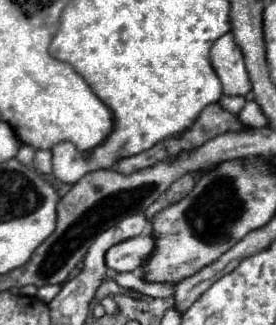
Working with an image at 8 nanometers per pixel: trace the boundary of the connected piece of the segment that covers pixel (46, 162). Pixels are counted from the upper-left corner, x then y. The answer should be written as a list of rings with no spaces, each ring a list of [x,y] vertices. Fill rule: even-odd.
[[[37,149],[35,151],[35,161],[33,167],[41,173],[51,173],[51,151],[47,149]]]

